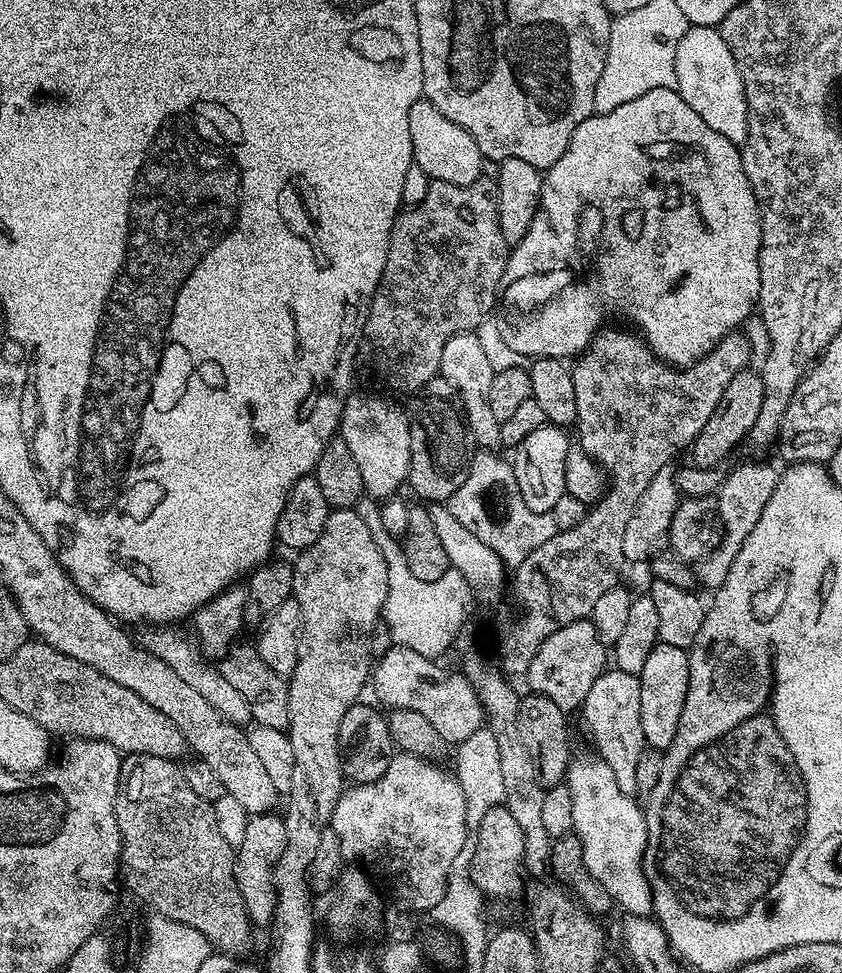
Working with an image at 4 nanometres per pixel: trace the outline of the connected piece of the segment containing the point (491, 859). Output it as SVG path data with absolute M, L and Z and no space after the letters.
M497 806L486 811L486 816L482 818L479 826L474 831L474 841L470 874L473 875L474 885L476 885L481 895L488 900L489 898L492 900L510 900L514 896L519 897L523 893L526 883L524 839L522 838L522 828L518 826L518 822L514 822L510 810L503 806Z

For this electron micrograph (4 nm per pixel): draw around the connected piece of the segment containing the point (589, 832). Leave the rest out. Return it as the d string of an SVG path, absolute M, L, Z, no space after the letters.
M575 755L572 760L569 761L568 774L566 777L566 783L570 790L570 796L573 799L573 835L576 835L582 846L583 862L586 865L590 874L593 874L594 878L598 879L598 882L605 887L606 892L610 894L613 903L622 908L622 912L632 916L648 916L652 912L652 888L649 886L649 882L644 874L643 858L646 846L646 820L643 812L643 807L638 803L636 804L631 795L624 793L618 786L617 778L614 777L614 772L610 766L606 765L606 762L599 756L580 756Z

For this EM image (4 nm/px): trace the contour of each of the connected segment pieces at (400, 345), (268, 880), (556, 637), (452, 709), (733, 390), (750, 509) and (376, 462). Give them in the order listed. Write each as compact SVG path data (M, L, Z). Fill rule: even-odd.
M481 178L470 182L470 186L454 186L450 182L429 183L426 190L426 198L422 202L405 207L399 213L390 230L390 242L388 243L388 257L384 273L380 279L380 284L376 292L372 295L372 305L368 307L368 317L364 323L364 332L360 335L360 347L356 349L356 364L377 384L385 393L390 392L416 392L419 388L424 388L432 379L440 376L440 363L442 362L442 350L446 347L446 342L454 338L454 334L459 332L470 332L479 329L498 304L500 295L500 279L508 265L508 253L510 245L502 234L498 226L498 202L496 201L496 185L491 179Z
M275 811L253 815L246 826L246 835L242 838L242 846L234 849L234 878L238 882L238 894L242 894L242 902L246 906L246 914L257 929L267 929L272 923L276 891L274 890L274 866L278 866L278 858L282 858L282 849L286 847L286 826L283 815Z
M591 619L575 620L570 622L570 626L562 626L562 630L554 630L554 634L550 634L550 638L538 646L538 654L534 654L534 662L530 662L526 677L527 691L545 696L554 702L554 706L558 706L558 710L572 714L575 708L576 711L583 709L590 686L598 682L609 660L609 649L598 638L598 630L594 630Z
M393 645L387 654L377 659L370 686L386 706L385 709L416 710L418 714L429 719L431 726L444 741L450 746L457 746L474 732L483 729L486 717L467 676L458 670L450 672L439 664L409 647Z
M745 370L734 374L730 386L718 398L718 406L714 406L714 414L710 414L710 422L702 426L698 438L694 438L690 449L691 467L720 468L723 460L739 446L743 440L749 439L754 422L758 422L758 410L762 410L764 387L759 371Z
M740 464L731 473L725 475L716 493L716 505L720 515L720 541L716 547L694 565L696 583L702 589L715 590L726 582L726 574L730 574L730 566L734 566L734 558L738 558L738 550L742 550L742 542L750 538L750 530L758 526L758 518L762 518L762 510L766 510L766 502L770 502L770 494L774 494L774 486L780 481L780 472L768 464Z
M351 393L344 402L338 429L339 437L346 442L362 473L365 493L376 500L384 500L401 489L400 484L408 479L410 464L408 412L380 396Z

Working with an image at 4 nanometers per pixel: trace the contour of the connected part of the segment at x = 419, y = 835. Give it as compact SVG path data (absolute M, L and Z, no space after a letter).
M393 755L385 773L369 784L345 787L334 806L330 831L340 843L345 861L359 862L379 883L383 891L404 912L431 913L447 892L447 875L463 843L470 838L466 820L466 801L451 771L443 772L439 763L420 756Z

